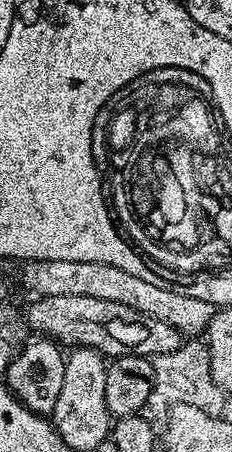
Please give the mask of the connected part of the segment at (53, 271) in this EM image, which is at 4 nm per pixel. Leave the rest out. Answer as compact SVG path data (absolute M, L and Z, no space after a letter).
M44 260L43 262L23 261L22 282L31 290L31 295L47 298L48 296L96 296L96 300L116 300L116 304L128 304L144 316L156 316L164 324L172 324L184 336L202 336L207 333L216 308L210 302L184 296L170 288L156 288L140 276L124 272L124 268L112 268L112 264L100 264L88 260Z

